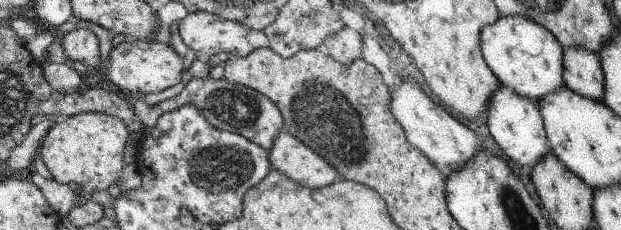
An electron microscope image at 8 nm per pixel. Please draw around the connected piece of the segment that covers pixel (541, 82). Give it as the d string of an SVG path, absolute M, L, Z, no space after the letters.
M499 16L493 24L485 25L480 30L480 51L499 84L509 87L517 94L523 95L533 103L540 101L544 94L562 87L562 48L555 37L540 24L526 16Z

